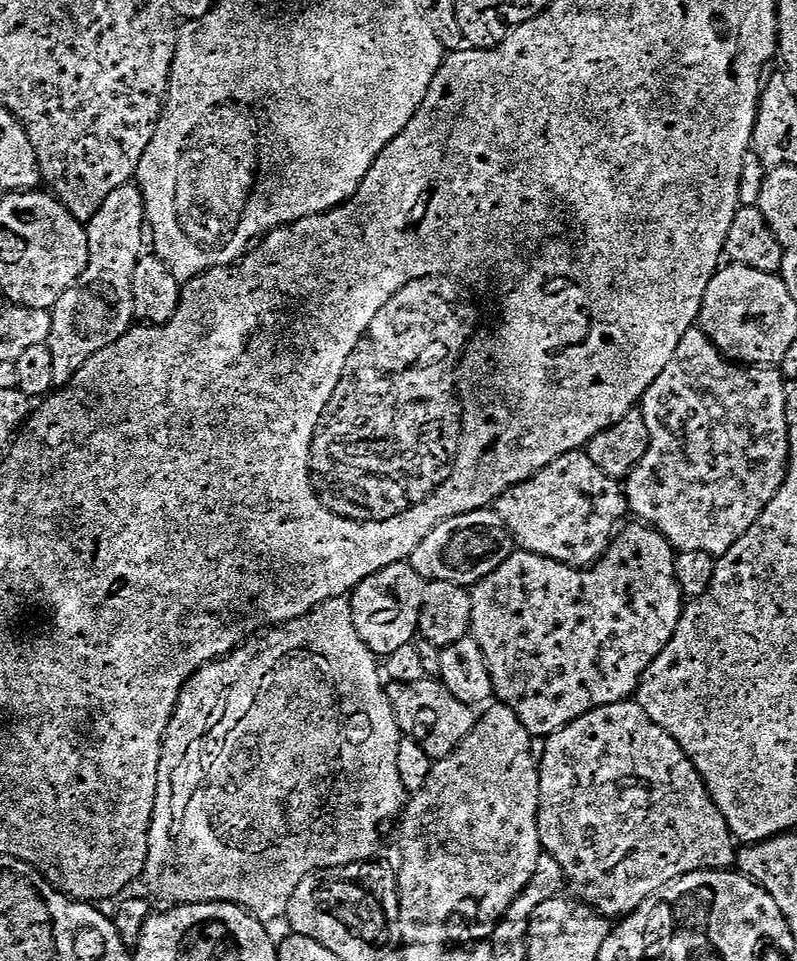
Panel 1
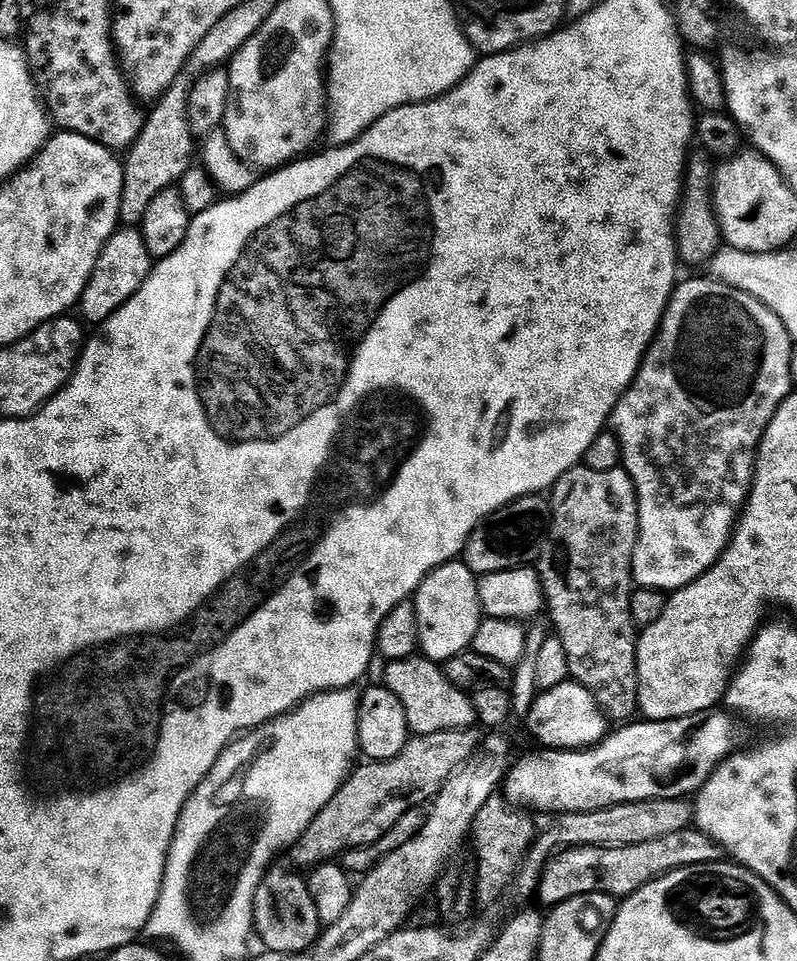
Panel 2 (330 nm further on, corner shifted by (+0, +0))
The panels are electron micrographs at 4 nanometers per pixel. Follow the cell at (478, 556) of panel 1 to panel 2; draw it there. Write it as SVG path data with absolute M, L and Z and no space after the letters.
M547 495L520 496L511 500L498 512L493 512L487 520L479 520L464 544L462 563L477 578L505 572L511 568L528 566L539 557L552 523L552 509Z

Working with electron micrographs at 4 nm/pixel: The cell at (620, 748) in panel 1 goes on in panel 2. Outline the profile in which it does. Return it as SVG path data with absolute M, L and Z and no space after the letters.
M565 682L545 688L537 695L532 709L526 714L528 728L548 750L589 749L599 744L610 732L610 721L600 708L600 703L582 685Z

